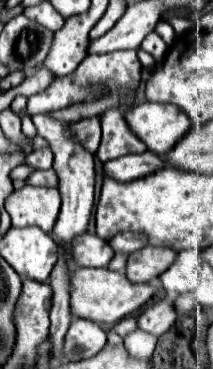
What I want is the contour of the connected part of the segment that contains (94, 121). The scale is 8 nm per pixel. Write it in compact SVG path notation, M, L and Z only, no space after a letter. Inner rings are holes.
M92 116L88 120L76 122L72 126L72 132L84 144L84 148L88 148L94 154L100 144L100 116Z

